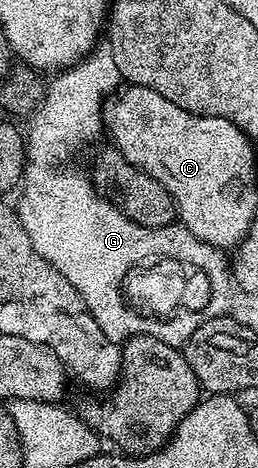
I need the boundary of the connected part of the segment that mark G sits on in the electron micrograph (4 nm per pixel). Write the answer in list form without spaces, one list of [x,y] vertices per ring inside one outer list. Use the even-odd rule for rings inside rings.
[[[98,46],[90,55],[78,61],[73,68],[59,71],[54,81],[50,80],[45,85],[45,96],[38,108],[29,117],[30,132],[25,133],[26,144],[26,167],[24,183],[21,185],[22,197],[16,200],[16,211],[24,230],[28,230],[28,238],[32,238],[32,246],[49,264],[72,286],[76,286],[76,294],[84,298],[86,311],[96,318],[100,330],[111,342],[125,342],[131,336],[151,336],[160,342],[170,344],[173,348],[181,349],[196,334],[196,330],[205,320],[211,320],[217,316],[227,315],[230,309],[230,288],[232,292],[232,268],[228,263],[225,251],[208,242],[200,242],[192,230],[182,227],[181,223],[175,222],[163,228],[145,228],[123,214],[111,200],[106,199],[97,188],[94,187],[93,179],[86,176],[78,168],[69,168],[66,163],[70,156],[74,156],[85,144],[90,144],[98,135],[104,132],[104,101],[111,94],[119,91],[123,83],[120,70],[116,67],[109,47]],[[152,250],[158,250],[161,254],[169,254],[178,258],[186,256],[190,264],[195,264],[200,271],[206,272],[210,279],[210,301],[203,306],[202,312],[184,312],[169,315],[165,318],[146,316],[138,312],[127,303],[124,295],[126,278],[138,263],[138,256],[149,257]]]

